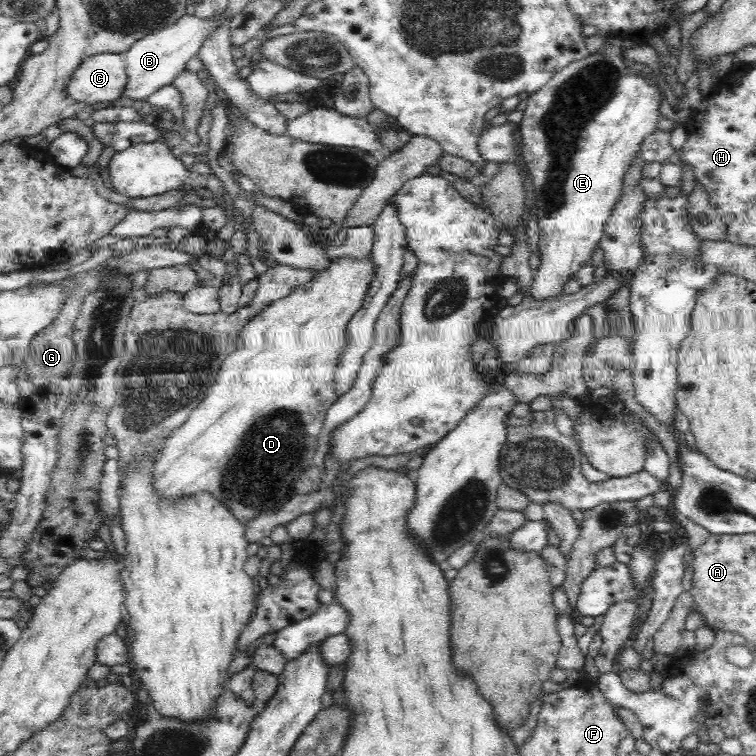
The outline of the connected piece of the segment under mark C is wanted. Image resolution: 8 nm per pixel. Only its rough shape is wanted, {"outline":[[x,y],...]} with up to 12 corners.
{"outline":[[121,53],[82,60],[65,94],[90,105],[122,97],[128,73]]}

